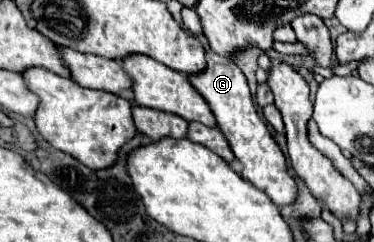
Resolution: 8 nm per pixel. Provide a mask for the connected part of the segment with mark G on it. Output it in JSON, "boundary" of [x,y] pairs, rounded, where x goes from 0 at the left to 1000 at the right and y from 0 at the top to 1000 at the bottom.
{"boundary":[[[553,211],[548,236],[553,236],[548,293],[537,293],[527,310],[500,310],[500,326],[564,442],[564,467],[575,475],[586,541],[607,566],[618,624],[650,682],[644,723],[660,748],[671,748],[682,773],[709,789],[735,847],[783,839],[794,814],[794,764],[789,764],[783,731],[773,731],[773,715],[767,715],[762,649],[757,649],[746,599],[725,566],[714,517],[687,475],[687,450],[676,434],[666,351],[660,351],[650,293],[618,244],[575,227],[570,211]]]}

